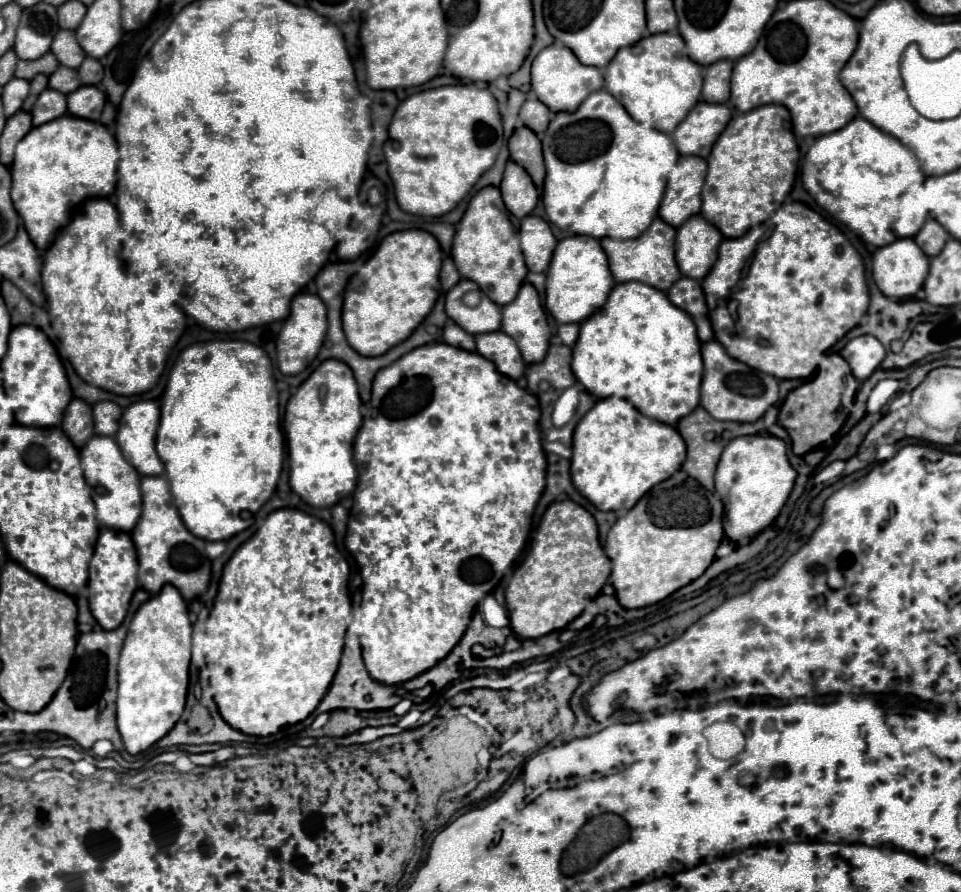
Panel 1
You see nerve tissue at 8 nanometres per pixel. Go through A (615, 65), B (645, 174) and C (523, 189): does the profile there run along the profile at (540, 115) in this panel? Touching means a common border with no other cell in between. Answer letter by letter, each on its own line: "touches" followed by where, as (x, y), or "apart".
A: apart
B: touches (548, 126)
C: apart

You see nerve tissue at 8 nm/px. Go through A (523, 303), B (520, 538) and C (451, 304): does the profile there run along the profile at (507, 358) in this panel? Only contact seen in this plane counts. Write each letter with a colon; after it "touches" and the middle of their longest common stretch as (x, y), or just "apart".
A: touches (516, 345)
B: touches (496, 366)
C: touches (488, 332)

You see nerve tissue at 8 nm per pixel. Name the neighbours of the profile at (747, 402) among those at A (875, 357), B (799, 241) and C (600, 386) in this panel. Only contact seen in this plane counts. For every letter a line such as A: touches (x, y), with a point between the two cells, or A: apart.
A: apart
B: touches (743, 361)
C: touches (702, 373)

